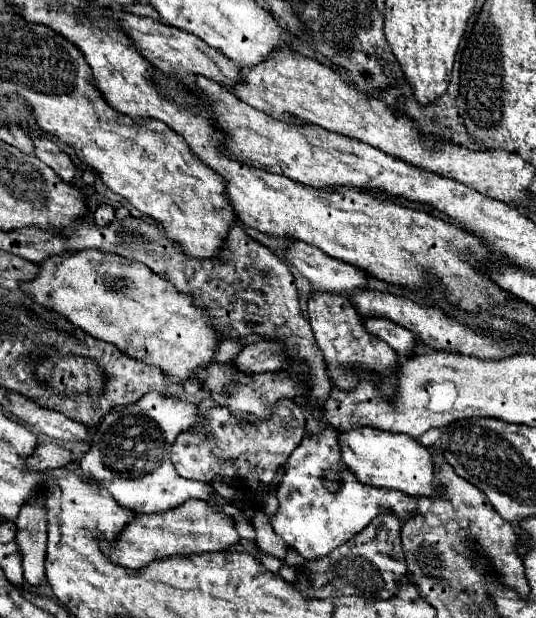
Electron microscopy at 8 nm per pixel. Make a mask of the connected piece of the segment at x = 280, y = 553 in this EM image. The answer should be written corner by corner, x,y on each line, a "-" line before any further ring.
256,511
252,521
254,521
254,527
256,527
256,545
258,545
258,549
262,553
270,555
270,557
276,557
276,559
284,561
288,547
272,531
272,527
268,523
268,515
264,511

